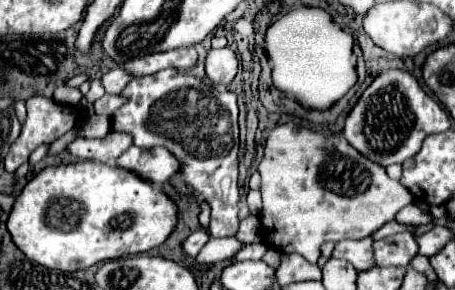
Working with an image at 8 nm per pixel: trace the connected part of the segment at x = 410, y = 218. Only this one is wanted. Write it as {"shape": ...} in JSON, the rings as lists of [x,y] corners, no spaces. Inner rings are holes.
{"shape":[[[409,204],[397,212],[395,220],[405,226],[423,226],[423,224],[429,224],[433,218],[427,212],[423,212],[419,206]]]}

